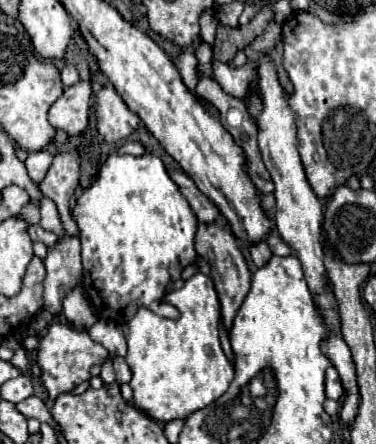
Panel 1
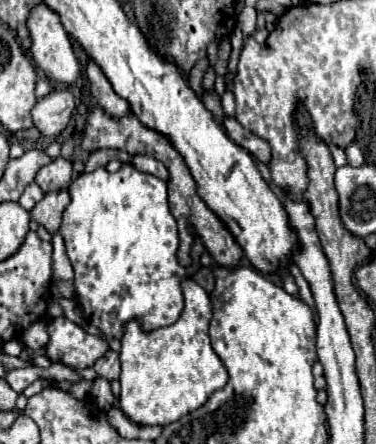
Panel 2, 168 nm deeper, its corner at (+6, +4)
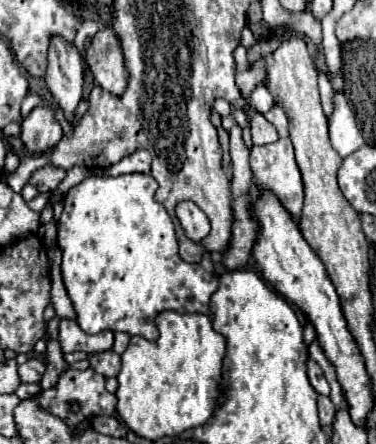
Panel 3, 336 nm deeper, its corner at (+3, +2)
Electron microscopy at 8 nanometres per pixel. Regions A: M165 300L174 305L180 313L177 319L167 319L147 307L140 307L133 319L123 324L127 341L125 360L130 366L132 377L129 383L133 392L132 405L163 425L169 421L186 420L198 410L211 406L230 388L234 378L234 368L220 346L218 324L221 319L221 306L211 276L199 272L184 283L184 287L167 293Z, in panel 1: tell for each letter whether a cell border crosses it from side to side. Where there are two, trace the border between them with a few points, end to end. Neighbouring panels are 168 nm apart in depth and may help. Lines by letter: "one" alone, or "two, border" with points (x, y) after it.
A: one

